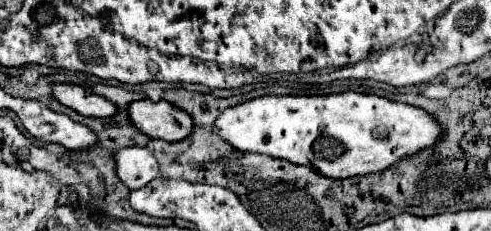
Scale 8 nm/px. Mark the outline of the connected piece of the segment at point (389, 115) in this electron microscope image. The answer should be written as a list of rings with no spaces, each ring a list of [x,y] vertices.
[[[346,91],[324,97],[258,97],[226,109],[214,123],[214,131],[238,151],[258,151],[306,165],[330,179],[382,173],[384,169],[436,145],[444,129],[438,119],[414,105],[376,95]]]

